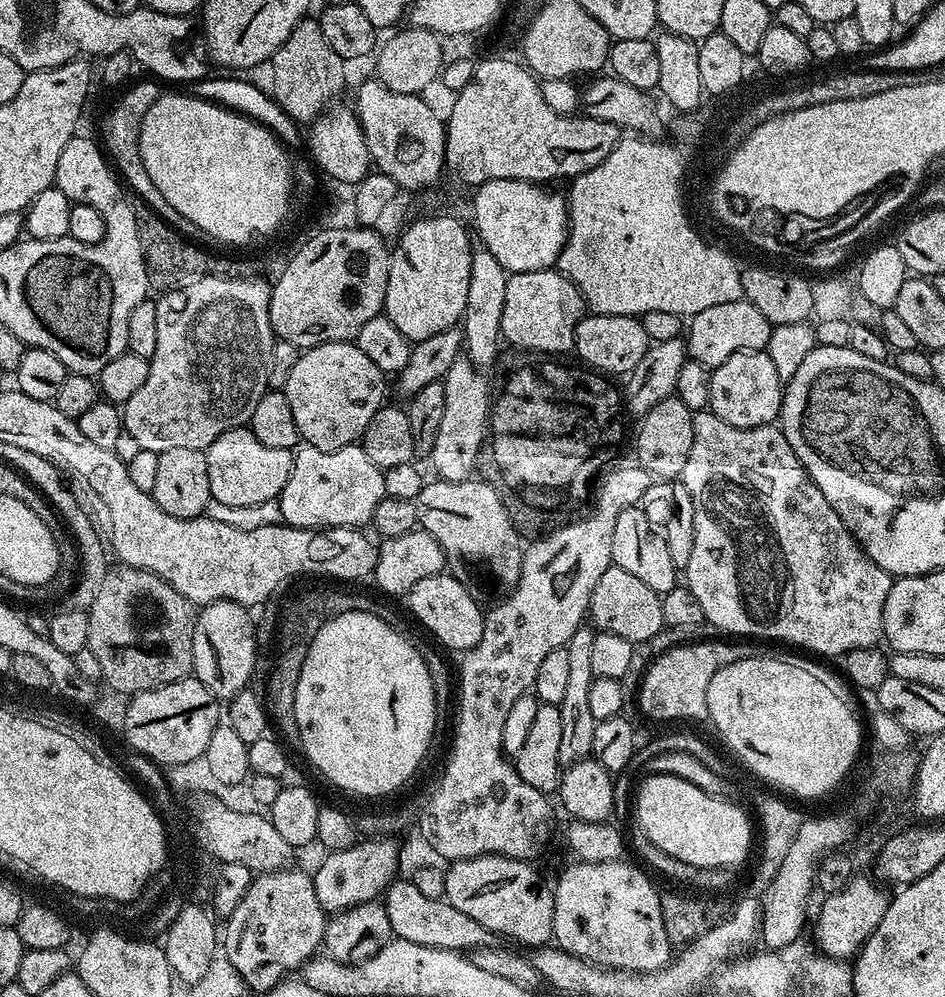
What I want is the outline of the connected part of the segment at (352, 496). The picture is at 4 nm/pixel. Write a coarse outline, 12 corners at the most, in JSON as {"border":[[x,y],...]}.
{"border":[[359,443],[295,449],[278,497],[292,528],[360,528],[384,474]]}

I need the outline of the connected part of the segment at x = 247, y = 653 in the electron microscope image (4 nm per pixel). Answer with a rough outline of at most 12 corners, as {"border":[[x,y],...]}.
{"border":[[238,602],[196,613],[192,670],[220,702],[245,691],[256,628]]}

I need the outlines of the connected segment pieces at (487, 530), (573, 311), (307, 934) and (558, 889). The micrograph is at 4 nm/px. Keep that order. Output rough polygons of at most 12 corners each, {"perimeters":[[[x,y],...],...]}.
{"perimeters":[[[436,478],[415,500],[447,571],[491,606],[524,557],[503,495]],[[559,270],[514,272],[501,337],[571,353],[584,296]],[[306,871],[262,872],[222,928],[250,978],[303,969],[326,913]],[[621,858],[554,884],[555,947],[633,974],[668,967],[661,893]]]}

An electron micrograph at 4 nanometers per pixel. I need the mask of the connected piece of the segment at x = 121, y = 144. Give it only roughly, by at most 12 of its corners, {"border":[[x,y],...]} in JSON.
{"border":[[138,81],[105,114],[103,147],[123,183],[180,236],[204,231],[150,182],[140,157],[146,110],[162,95]]}

